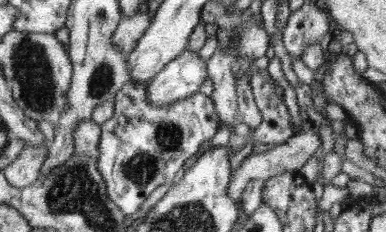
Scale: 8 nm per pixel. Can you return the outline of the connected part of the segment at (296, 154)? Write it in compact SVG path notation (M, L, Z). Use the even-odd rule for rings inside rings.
M314 130L294 134L287 143L272 146L269 150L262 153L254 153L248 156L234 171L231 172L230 184L228 184L228 197L234 200L240 200L244 189L248 187L248 181L252 179L260 179L265 182L267 179L284 172L296 172L306 165L306 161L314 155L316 149L322 145L320 134L316 134Z

